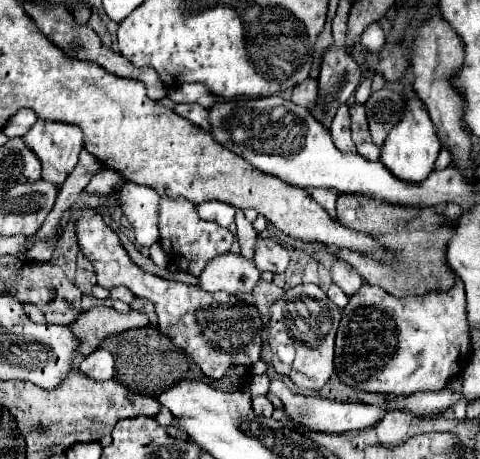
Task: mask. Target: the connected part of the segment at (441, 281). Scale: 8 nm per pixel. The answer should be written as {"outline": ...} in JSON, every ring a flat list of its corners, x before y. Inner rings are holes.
{"outline":[[339,195,337,221,359,221,359,227,371,227,371,233,377,235,375,239,381,245,393,249,395,261,397,261,393,265,377,263,371,257,355,251,345,251,345,249,335,251,335,257,353,265,353,269,361,273,361,277,367,279,369,285,377,285,395,297,449,291,455,285,455,273,447,263,447,245,449,245,449,239,453,237,451,219,445,217,445,231,443,231,443,215,437,215,433,209,393,207,361,195],[405,229,411,229,411,231,405,231],[399,231,405,231,405,233,399,233],[443,245,445,245,445,251,443,251]]}

